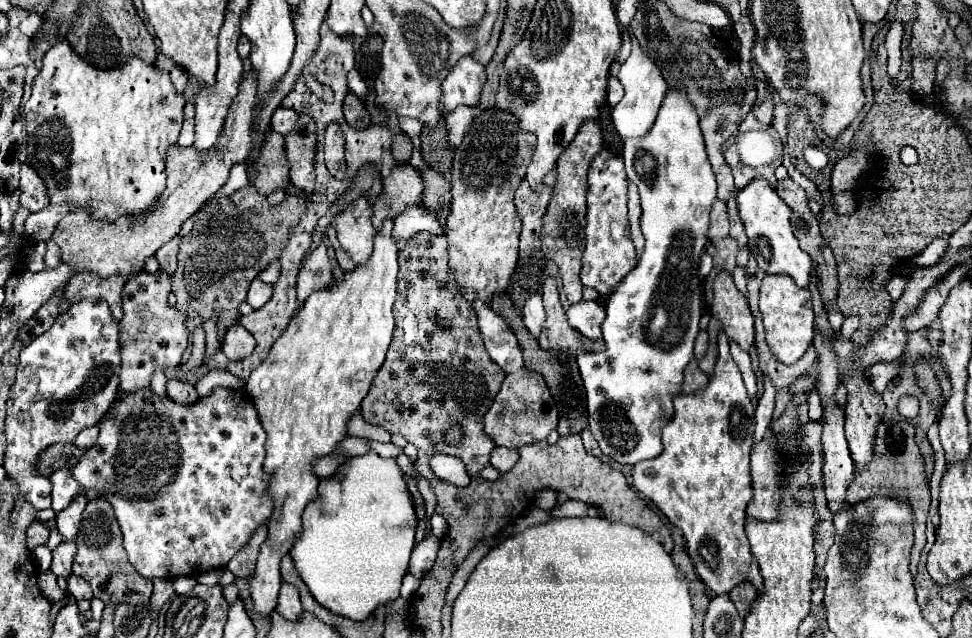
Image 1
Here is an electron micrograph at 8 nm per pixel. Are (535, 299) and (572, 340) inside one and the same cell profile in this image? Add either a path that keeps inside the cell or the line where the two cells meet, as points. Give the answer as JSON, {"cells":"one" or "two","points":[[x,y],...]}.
{"cells":"two","points":[[538,339],[538,336],[542,331],[543,323],[545,320],[545,308],[543,305],[543,298],[540,292]]}

